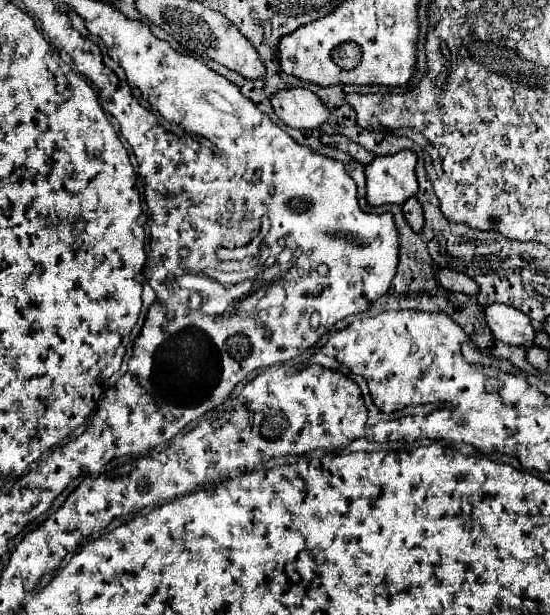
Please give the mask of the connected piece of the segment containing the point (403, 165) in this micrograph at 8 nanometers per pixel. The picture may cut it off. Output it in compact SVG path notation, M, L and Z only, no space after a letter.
M401 150L391 156L377 156L365 166L367 202L371 206L403 204L417 194L415 176L417 156L413 150Z

